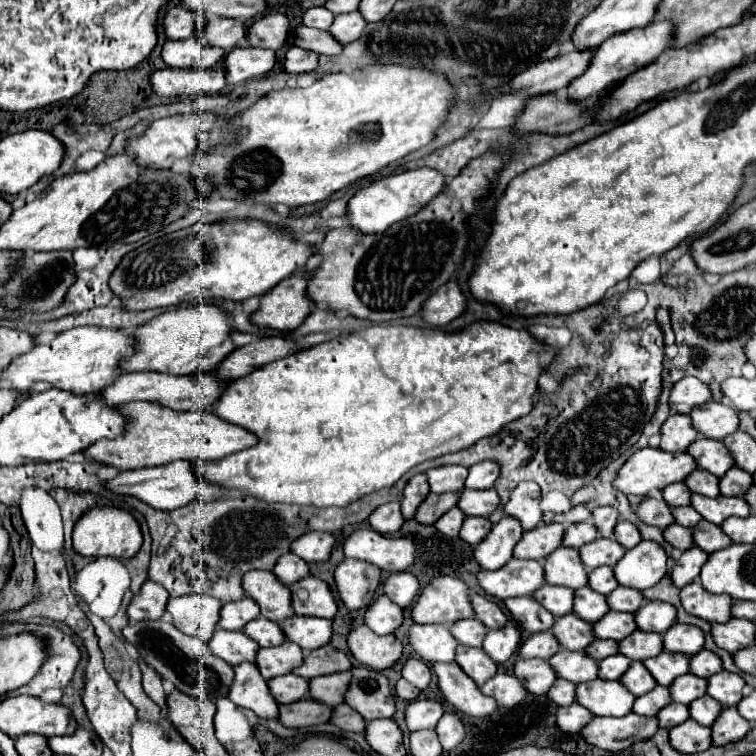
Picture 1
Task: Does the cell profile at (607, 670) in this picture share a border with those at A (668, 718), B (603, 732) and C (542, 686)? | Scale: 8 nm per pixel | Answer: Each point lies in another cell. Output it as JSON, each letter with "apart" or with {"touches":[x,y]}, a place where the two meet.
{"A":"apart","B":"apart","C":"apart"}

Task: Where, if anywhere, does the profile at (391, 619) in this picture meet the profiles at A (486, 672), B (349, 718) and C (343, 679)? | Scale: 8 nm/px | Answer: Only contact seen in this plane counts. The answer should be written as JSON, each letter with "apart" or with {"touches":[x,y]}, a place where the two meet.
{"A":"apart","B":"apart","C":"apart"}

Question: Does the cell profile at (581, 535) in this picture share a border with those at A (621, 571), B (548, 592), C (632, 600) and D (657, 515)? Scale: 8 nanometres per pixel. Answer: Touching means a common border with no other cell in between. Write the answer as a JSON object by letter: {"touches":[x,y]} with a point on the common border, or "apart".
{"A":"apart","B":"apart","C":"apart","D":"apart"}

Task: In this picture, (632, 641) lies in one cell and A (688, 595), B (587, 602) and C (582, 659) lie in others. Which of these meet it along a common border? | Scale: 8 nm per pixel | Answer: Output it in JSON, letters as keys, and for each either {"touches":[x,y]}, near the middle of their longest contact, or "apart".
{"A":"apart","B":"apart","C":"apart"}

